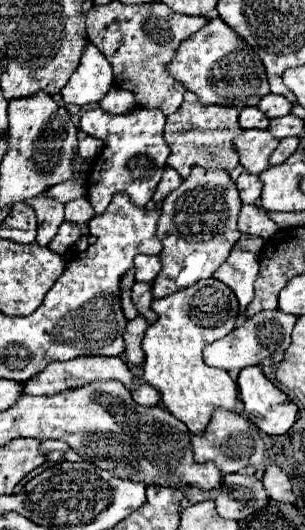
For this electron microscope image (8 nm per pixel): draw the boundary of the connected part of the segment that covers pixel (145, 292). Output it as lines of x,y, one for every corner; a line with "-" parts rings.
136,282
132,288
132,302
136,304
140,316
144,316
150,324
154,324
158,320
156,312
150,308
150,302
152,302
152,286
150,284

